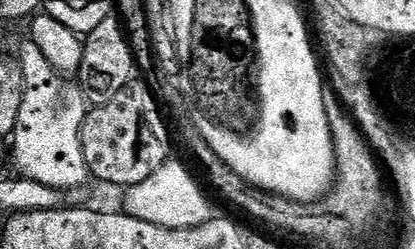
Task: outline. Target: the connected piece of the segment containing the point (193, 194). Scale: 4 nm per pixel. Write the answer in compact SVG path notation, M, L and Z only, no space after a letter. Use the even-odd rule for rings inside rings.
M167 159L155 173L148 175L144 183L129 186L125 190L126 205L124 211L130 217L144 223L158 225L162 229L195 229L198 225L211 220L210 201L202 194L194 177L175 159Z

